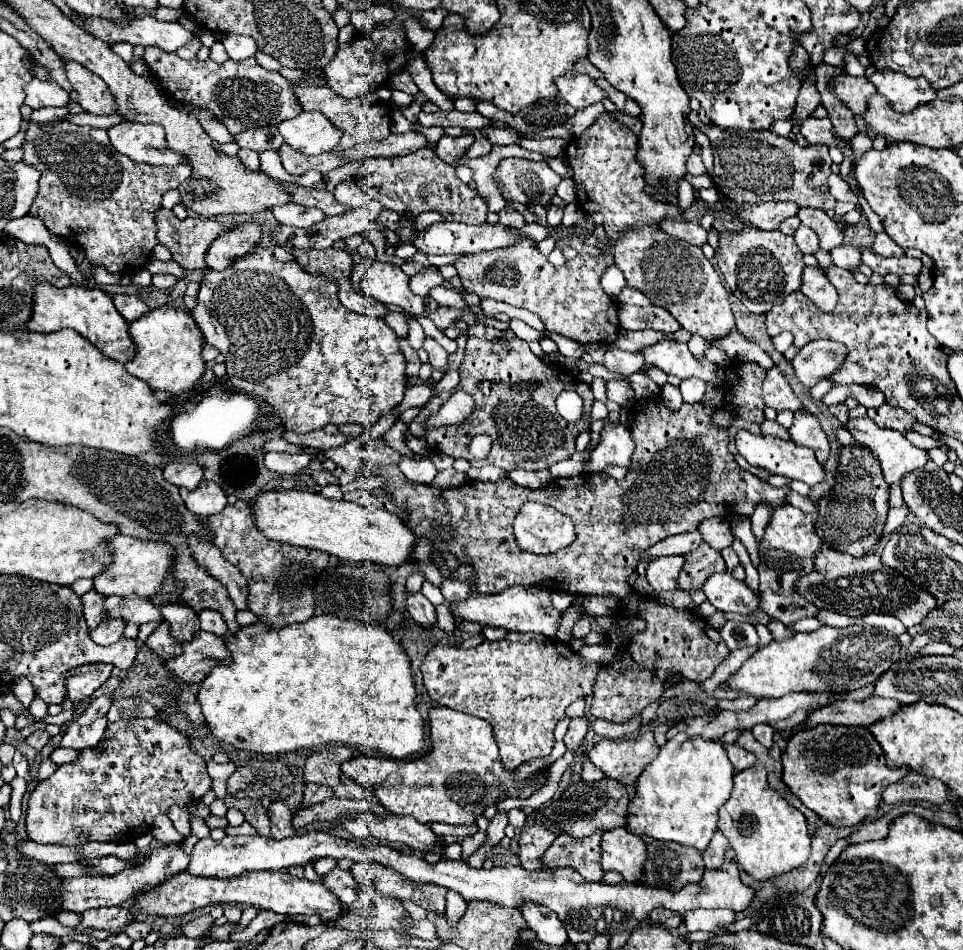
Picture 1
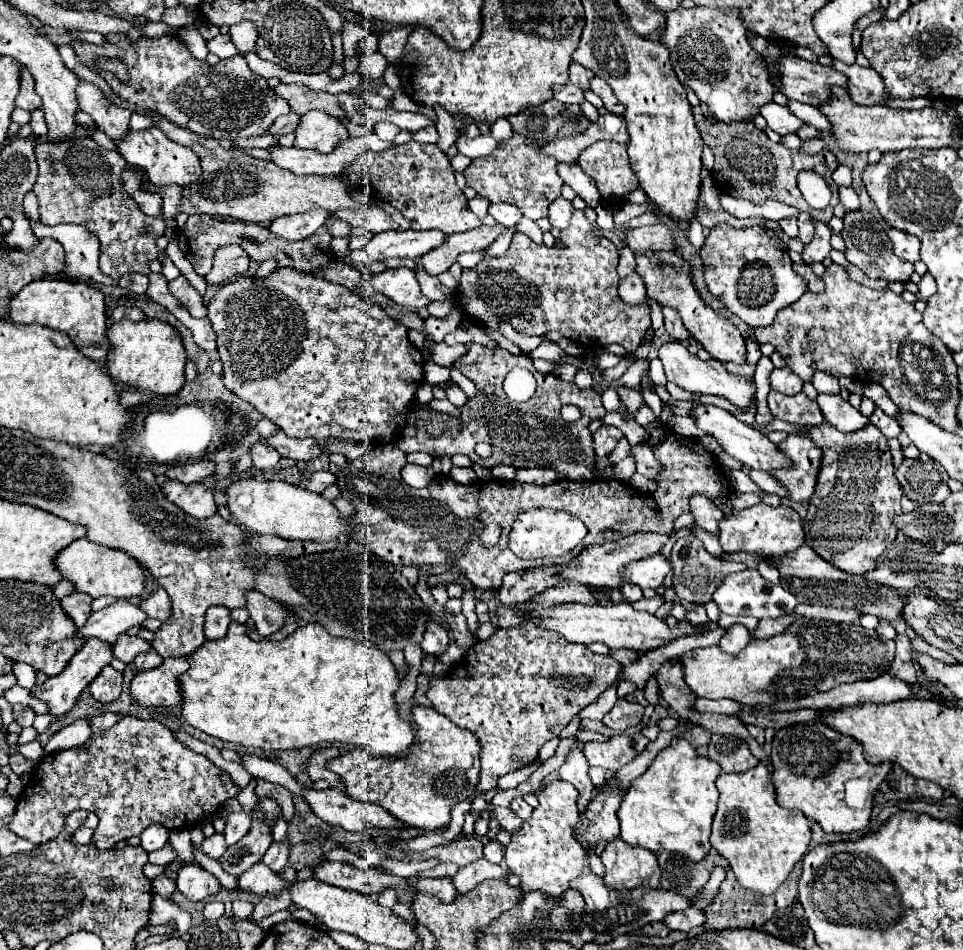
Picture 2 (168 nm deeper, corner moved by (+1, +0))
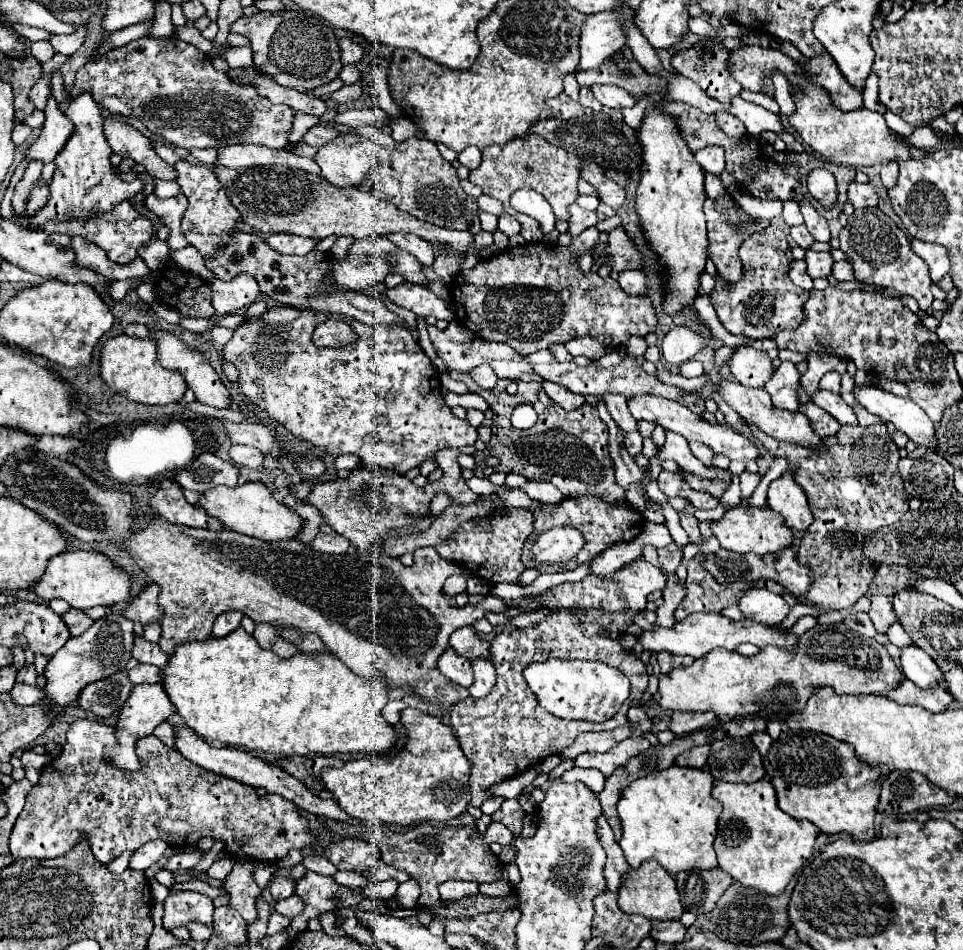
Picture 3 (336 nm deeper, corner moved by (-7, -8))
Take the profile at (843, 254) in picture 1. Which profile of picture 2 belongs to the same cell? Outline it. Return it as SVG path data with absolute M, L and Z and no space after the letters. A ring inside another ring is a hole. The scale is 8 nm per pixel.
M840 187L840 203L846 207L846 211L858 211L860 207L860 201L858 201L858 195L854 193L852 187Z

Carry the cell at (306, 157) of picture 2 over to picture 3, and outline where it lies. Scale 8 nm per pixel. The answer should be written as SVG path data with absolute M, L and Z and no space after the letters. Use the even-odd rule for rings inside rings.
M226 145L218 147L216 163L224 167L264 167L264 165L288 165L292 169L304 169L308 173L318 173L318 165L312 159L294 155L292 151L274 151L264 145Z

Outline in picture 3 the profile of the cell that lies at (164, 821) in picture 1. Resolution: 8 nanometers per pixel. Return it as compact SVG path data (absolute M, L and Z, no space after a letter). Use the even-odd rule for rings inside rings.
M158 839L158 841L150 841L150 843L142 845L138 851L134 851L134 853L132 853L130 863L128 863L128 869L146 871L150 865L154 865L154 863L162 857L162 853L164 853L164 849L166 849L166 847L168 847L168 845L166 845L166 843L162 843L160 839Z

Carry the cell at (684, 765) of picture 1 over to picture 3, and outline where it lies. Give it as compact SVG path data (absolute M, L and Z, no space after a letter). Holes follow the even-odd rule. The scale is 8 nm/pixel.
M678 765L630 783L618 801L618 815L624 829L618 845L628 865L638 869L642 861L656 859L670 875L718 867L712 843L722 805L710 795L712 787L714 779L710 773Z

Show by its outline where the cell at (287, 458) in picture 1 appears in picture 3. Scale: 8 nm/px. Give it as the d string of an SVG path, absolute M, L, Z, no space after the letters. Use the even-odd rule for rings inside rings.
M232 445L228 449L230 459L240 465L240 467L250 467L250 469L260 469L264 463L264 455L254 449L254 447L246 447L246 445Z

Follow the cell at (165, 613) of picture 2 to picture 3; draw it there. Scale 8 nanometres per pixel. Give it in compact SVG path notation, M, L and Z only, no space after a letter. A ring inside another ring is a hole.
M156 583L146 585L146 587L130 601L130 605L122 611L122 615L124 615L126 619L140 621L140 623L148 623L148 621L160 623L162 611L160 611L160 607L158 607L158 593L160 593L160 587L158 587Z

